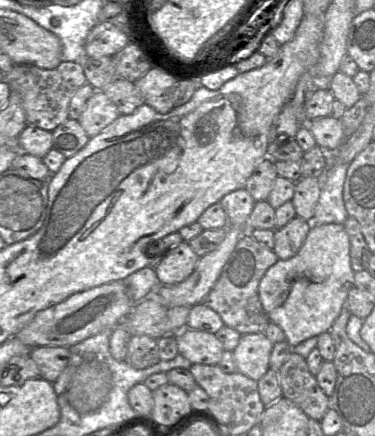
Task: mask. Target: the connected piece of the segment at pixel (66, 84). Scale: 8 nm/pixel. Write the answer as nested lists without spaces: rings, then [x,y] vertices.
[[[62,61],[56,68],[43,69],[30,64],[15,64],[4,79],[10,90],[19,93],[26,123],[52,132],[69,118],[68,109],[76,90],[84,85],[86,77],[82,64]]]

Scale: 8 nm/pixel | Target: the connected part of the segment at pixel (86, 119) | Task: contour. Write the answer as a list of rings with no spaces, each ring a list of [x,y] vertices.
[[[95,90],[77,119],[89,137],[110,125],[121,115],[117,106],[101,90]]]

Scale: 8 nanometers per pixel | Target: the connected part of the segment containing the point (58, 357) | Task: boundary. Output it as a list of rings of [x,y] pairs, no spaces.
[[[38,346],[31,349],[29,356],[37,364],[40,377],[54,383],[69,362],[70,348]]]

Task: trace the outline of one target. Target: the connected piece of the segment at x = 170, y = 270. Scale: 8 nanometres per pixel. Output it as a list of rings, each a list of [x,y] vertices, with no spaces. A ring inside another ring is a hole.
[[[187,241],[173,245],[154,268],[160,284],[174,285],[182,282],[192,274],[199,258]]]

